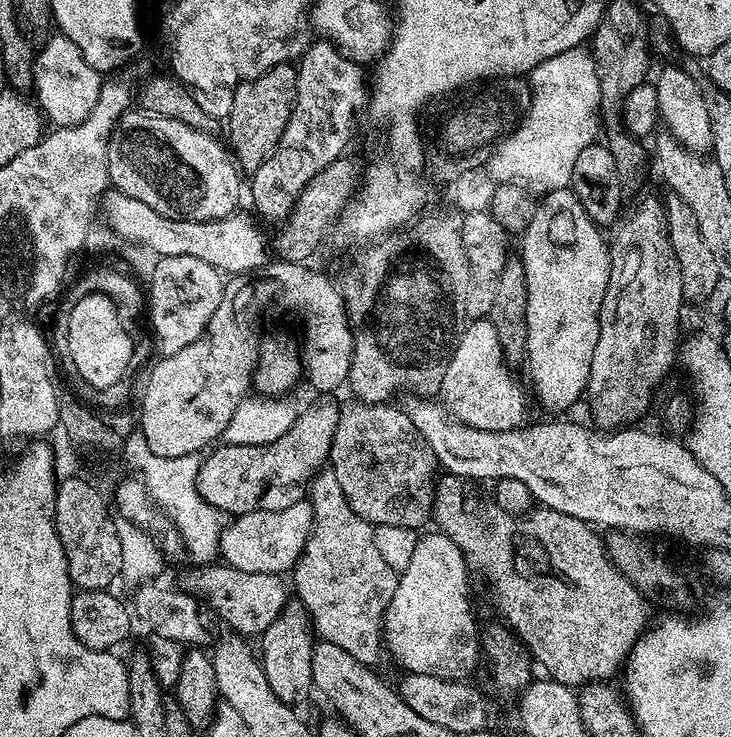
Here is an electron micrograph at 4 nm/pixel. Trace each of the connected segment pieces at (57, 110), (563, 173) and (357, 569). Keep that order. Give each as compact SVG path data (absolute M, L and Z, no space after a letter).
M55 34L48 40L44 52L37 51L32 66L32 88L35 101L46 117L49 125L65 128L74 126L94 110L94 102L98 102L98 94L102 83L102 74L82 58L82 50L70 42L62 34Z
M584 46L562 50L562 54L554 54L554 58L546 58L546 62L534 66L534 70L527 73L526 83L530 89L528 110L520 123L505 135L489 155L486 171L493 176L493 181L501 184L523 184L536 194L569 187L578 154L582 154L582 150L586 150L586 146L597 139L596 108L601 107L600 83L591 51Z
M321 470L312 477L306 493L313 508L313 524L309 538L305 542L301 556L290 572L296 583L299 603L307 610L315 635L326 642L334 642L334 646L342 646L346 654L358 658L367 668L375 669L376 663L386 656L384 615L394 596L398 574L386 561L374 543L374 527L368 524L346 502L346 494L342 494L342 486L338 486L338 478L334 478L331 470Z

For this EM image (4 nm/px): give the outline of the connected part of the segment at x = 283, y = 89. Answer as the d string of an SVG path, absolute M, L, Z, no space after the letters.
M291 63L279 64L270 70L266 70L253 80L242 80L232 88L234 94L234 110L230 110L226 121L228 127L228 140L231 155L238 165L239 171L244 174L251 174L270 158L270 154L278 146L282 138L282 130L286 130L286 122L290 122L292 107L296 101L296 70Z

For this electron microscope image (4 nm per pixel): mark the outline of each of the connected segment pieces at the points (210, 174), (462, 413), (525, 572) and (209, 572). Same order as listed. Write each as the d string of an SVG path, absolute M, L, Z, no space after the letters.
M129 110L108 139L111 187L127 196L137 196L150 210L158 210L158 214L171 220L226 218L237 211L242 176L229 149L216 138L174 118Z
M486 318L472 320L460 336L439 391L449 416L454 420L461 420L466 426L474 426L478 430L490 430L491 432L525 427L526 421L529 419L529 417L527 418L528 400L524 397L519 382L512 377L511 371L513 372L513 369L506 363L502 354L502 346L498 346L498 334L494 334L492 323Z
M444 474L436 481L436 493L434 494L434 502L432 503L432 520L435 527L439 531L448 535L450 540L462 550L465 556L465 562L468 564L469 573L478 575L484 579L484 584L488 587L488 592L492 595L492 604L496 607L496 612L501 621L507 627L512 629L515 636L523 642L525 648L528 649L529 656L537 665L540 664L545 668L547 675L551 679L558 681L559 684L566 685L567 688L573 690L579 689L581 686L591 682L608 682L613 678L612 675L619 673L624 667L624 661L632 653L632 647L639 642L640 637L644 635L649 627L648 620L648 604L645 593L636 588L627 576L621 574L619 568L612 563L612 557L608 554L605 537L593 525L588 524L584 520L578 518L570 518L570 514L562 514L558 510L550 510L543 506L533 507L531 512L527 512L524 516L515 516L514 514L506 514L491 499L479 500L476 496L468 496L469 481L463 476L454 476Z
M204 562L192 567L196 568L188 568L181 574L178 581L180 591L203 598L206 602L208 599L217 614L236 631L233 633L244 638L259 638L266 626L278 618L289 599L284 580L274 573L250 574L225 562Z

